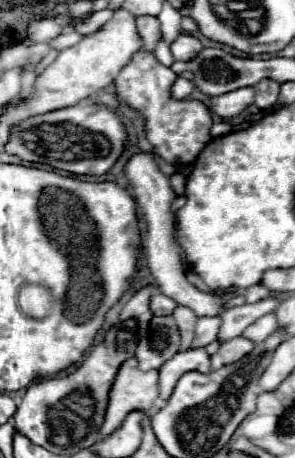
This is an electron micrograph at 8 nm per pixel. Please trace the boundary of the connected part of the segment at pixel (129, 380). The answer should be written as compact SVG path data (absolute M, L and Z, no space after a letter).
M128 358L120 368L112 386L106 420L102 426L104 434L112 434L116 426L126 418L128 410L148 410L158 396L158 372L144 372L138 368L136 358Z

